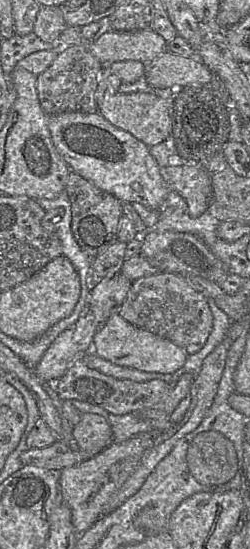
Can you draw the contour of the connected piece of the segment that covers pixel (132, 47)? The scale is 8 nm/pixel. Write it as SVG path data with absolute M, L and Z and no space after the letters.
M151 29L129 32L111 30L88 42L88 46L103 65L126 60L147 64L167 50L164 38Z

